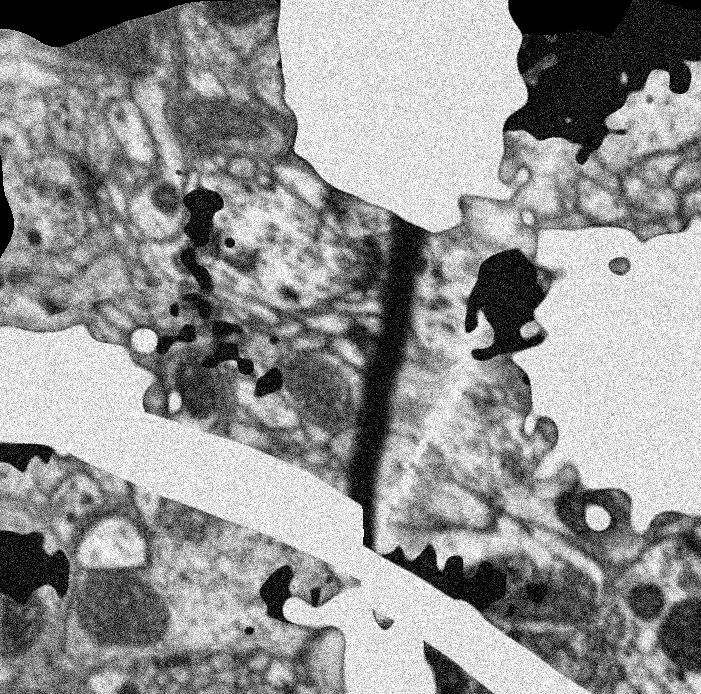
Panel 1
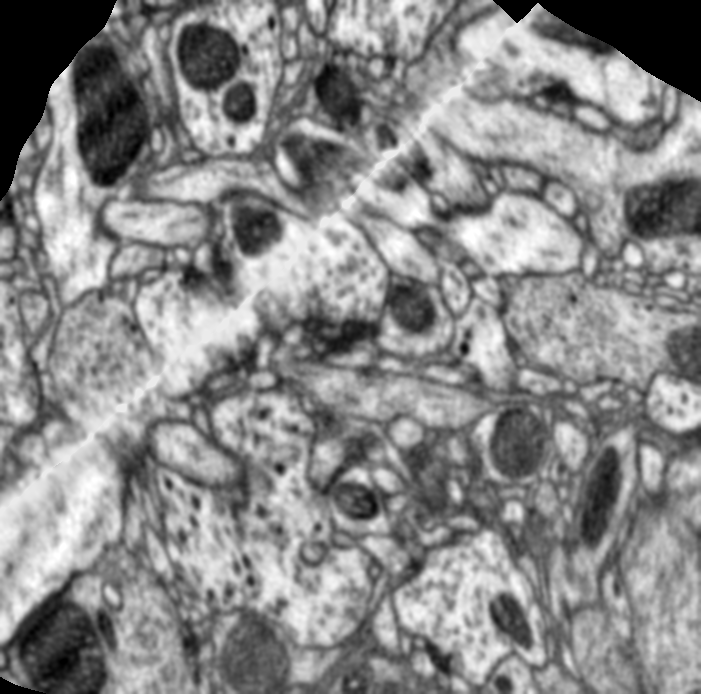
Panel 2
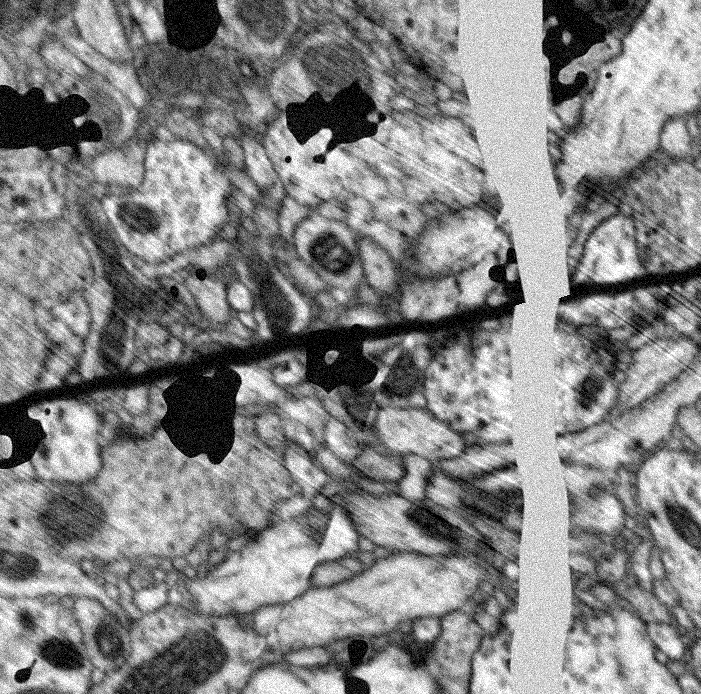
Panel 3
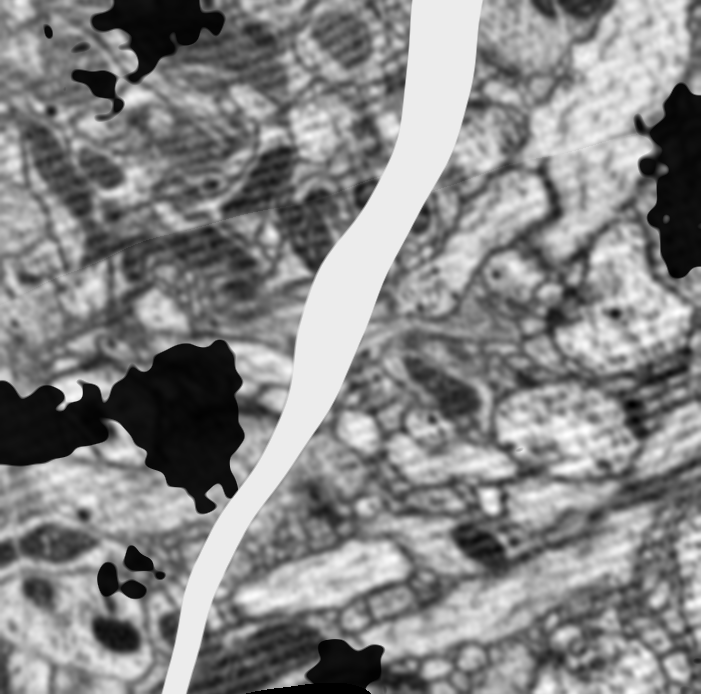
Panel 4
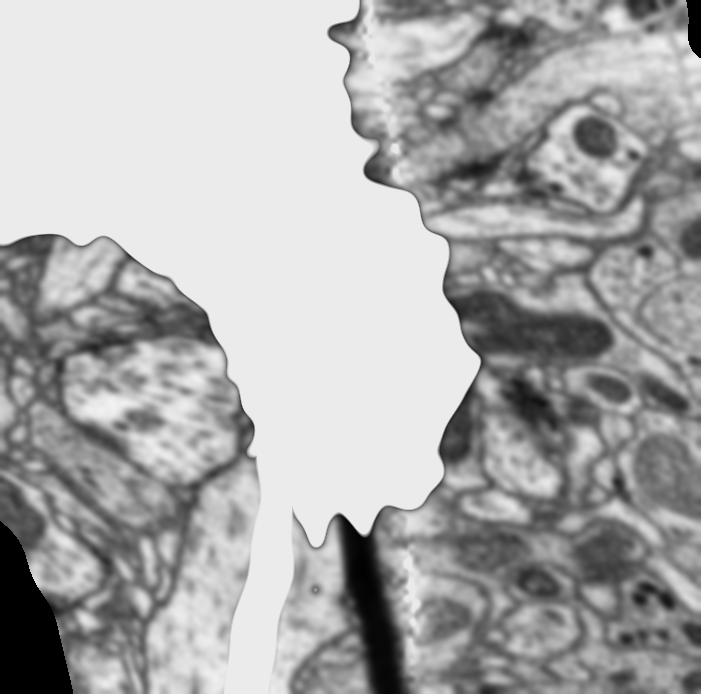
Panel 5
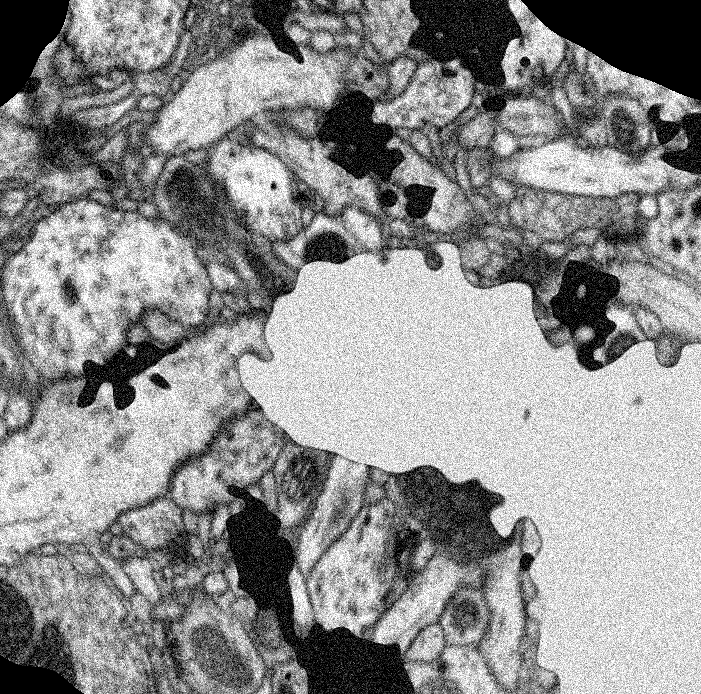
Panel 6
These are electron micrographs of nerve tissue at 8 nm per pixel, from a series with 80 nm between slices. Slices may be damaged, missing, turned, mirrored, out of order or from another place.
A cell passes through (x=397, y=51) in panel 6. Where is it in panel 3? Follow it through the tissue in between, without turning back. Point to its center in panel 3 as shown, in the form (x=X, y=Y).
(x=451, y=660)

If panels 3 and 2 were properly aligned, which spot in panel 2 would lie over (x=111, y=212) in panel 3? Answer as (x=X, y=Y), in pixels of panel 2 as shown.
(x=541, y=655)

